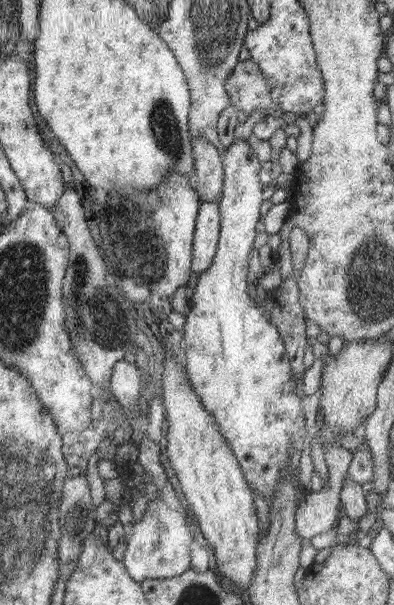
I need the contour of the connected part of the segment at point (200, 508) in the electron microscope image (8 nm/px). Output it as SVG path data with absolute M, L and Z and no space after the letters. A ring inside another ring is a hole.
M164 353L164 376L162 382L164 408L168 417L168 446L170 465L176 471L180 489L186 496L192 511L200 525L199 535L203 542L209 547L214 547L216 564L220 575L230 579L238 587L251 587L252 579L255 579L259 571L258 553L258 517L256 517L256 507L252 492L248 487L248 480L244 479L243 468L239 464L238 458L232 452L231 445L227 438L220 432L220 426L216 418L212 416L200 400L196 390L188 382L184 363L178 361L176 355Z

